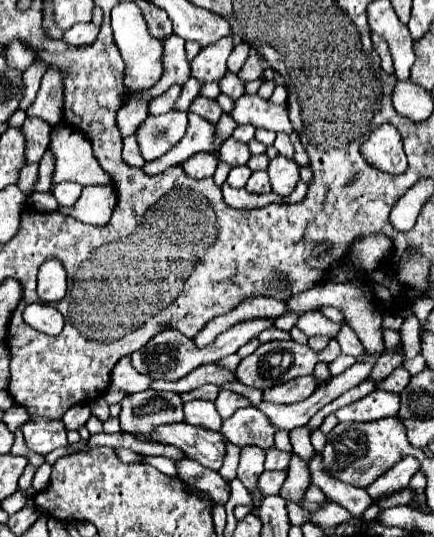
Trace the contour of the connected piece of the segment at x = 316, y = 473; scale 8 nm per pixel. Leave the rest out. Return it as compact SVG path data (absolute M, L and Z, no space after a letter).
M321 454L313 456L311 464L309 464L309 470L311 470L311 482L315 486L319 486L325 496L339 504L341 508L347 508L347 512L361 520L365 510L373 504L373 500L369 498L369 494L363 490L363 488L355 488L355 486L347 486L347 484L341 484L339 480L331 478L327 472L323 474L323 468L321 468Z

